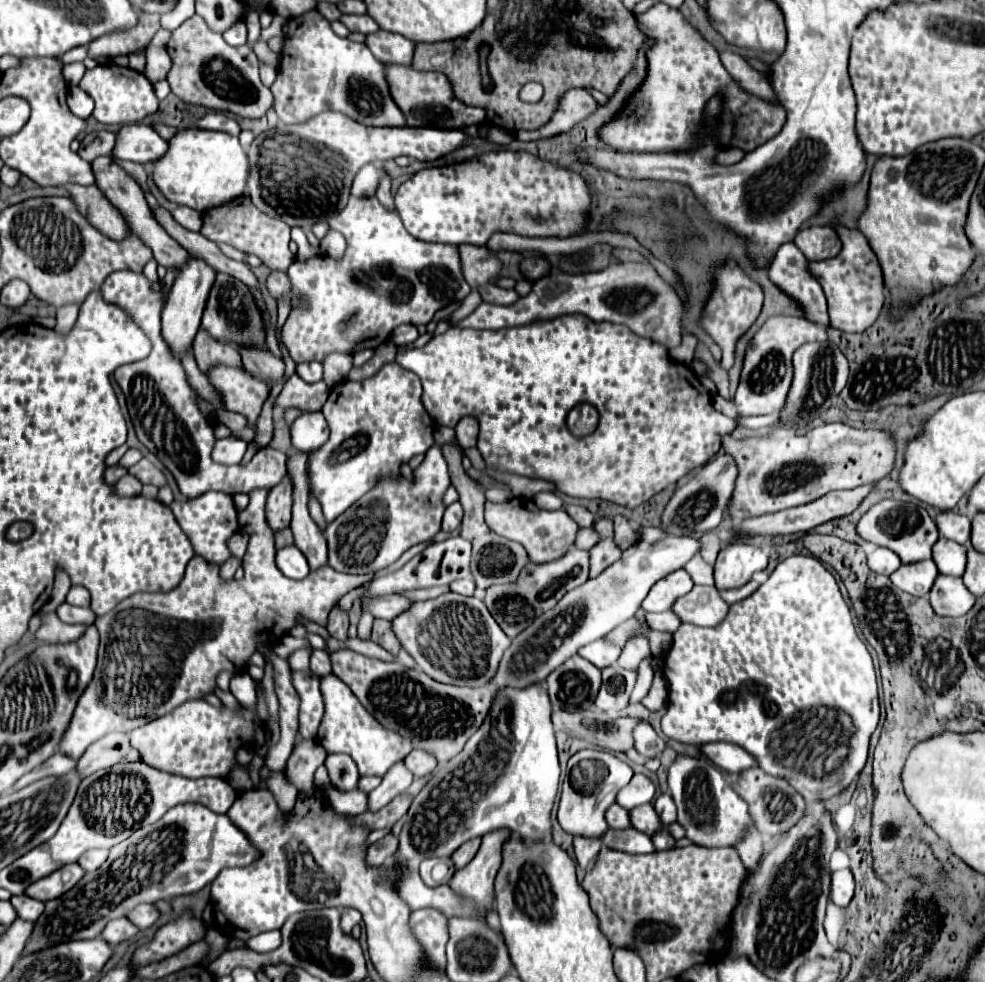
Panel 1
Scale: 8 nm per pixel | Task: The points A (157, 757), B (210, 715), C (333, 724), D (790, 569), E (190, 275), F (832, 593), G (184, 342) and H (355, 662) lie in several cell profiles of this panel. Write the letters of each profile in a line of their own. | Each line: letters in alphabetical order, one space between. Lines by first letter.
A B
C
D F
E G
H

